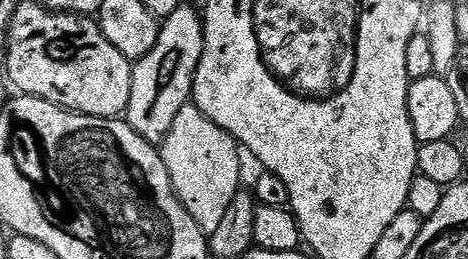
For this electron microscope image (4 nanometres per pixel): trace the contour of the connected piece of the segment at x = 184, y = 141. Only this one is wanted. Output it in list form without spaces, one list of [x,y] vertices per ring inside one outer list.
[[[190,102],[179,110],[174,125],[165,135],[165,143],[159,148],[161,160],[167,166],[167,174],[173,183],[175,194],[181,205],[195,218],[202,232],[208,234],[216,230],[231,206],[231,198],[242,187],[242,149],[227,130],[215,126],[207,114],[200,112],[196,104]]]

